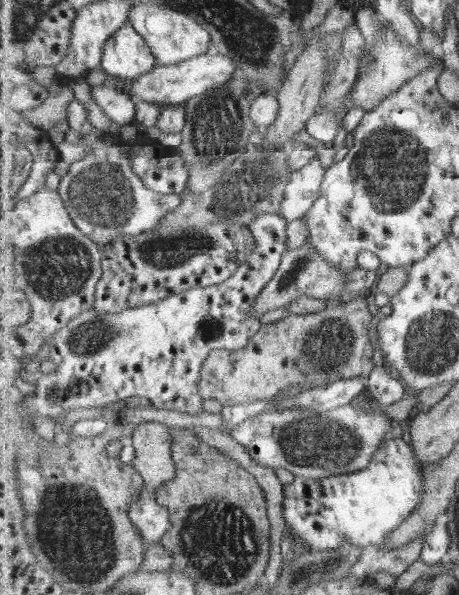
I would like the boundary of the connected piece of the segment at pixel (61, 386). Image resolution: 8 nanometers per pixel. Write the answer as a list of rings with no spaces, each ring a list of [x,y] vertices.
[[[260,211],[258,215],[253,220],[253,225],[249,224],[249,228],[253,229],[253,233],[257,233],[257,249],[253,253],[252,257],[245,264],[240,265],[240,268],[228,279],[219,283],[217,285],[211,285],[207,287],[193,288],[185,293],[179,293],[177,295],[169,296],[161,301],[152,303],[151,305],[144,305],[141,307],[127,308],[119,313],[109,313],[109,312],[97,312],[93,309],[85,310],[81,312],[78,316],[73,317],[71,321],[67,324],[65,329],[59,329],[53,339],[51,339],[51,355],[53,355],[53,361],[57,365],[57,373],[55,373],[55,385],[53,385],[53,393],[51,393],[51,403],[49,403],[49,379],[41,379],[37,383],[37,399],[35,395],[33,397],[27,397],[23,407],[19,409],[21,413],[25,415],[19,415],[21,421],[25,423],[31,423],[31,419],[35,413],[43,413],[43,417],[49,418],[57,425],[66,425],[65,414],[68,413],[72,408],[79,405],[79,407],[99,407],[104,408],[110,403],[115,403],[117,401],[127,400],[130,401],[133,397],[135,398],[145,398],[151,402],[151,405],[158,409],[163,410],[174,410],[179,413],[186,413],[191,416],[197,415],[201,409],[203,409],[203,396],[199,392],[199,381],[201,381],[202,375],[202,365],[205,360],[208,359],[210,353],[215,350],[240,350],[248,345],[252,340],[252,337],[257,335],[262,328],[262,321],[259,318],[252,316],[252,309],[254,309],[254,303],[260,297],[261,292],[264,291],[265,286],[276,276],[278,269],[280,268],[282,262],[282,256],[287,249],[287,225],[289,225],[289,220],[284,216],[275,212],[273,214],[267,213],[267,211]]]

